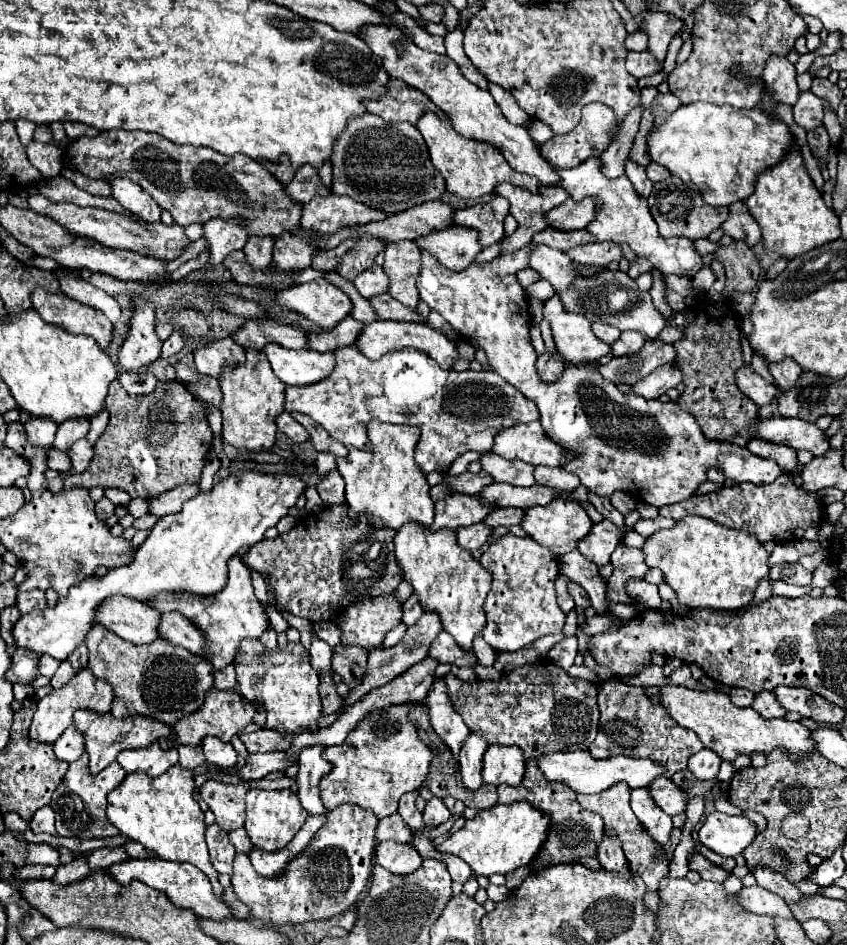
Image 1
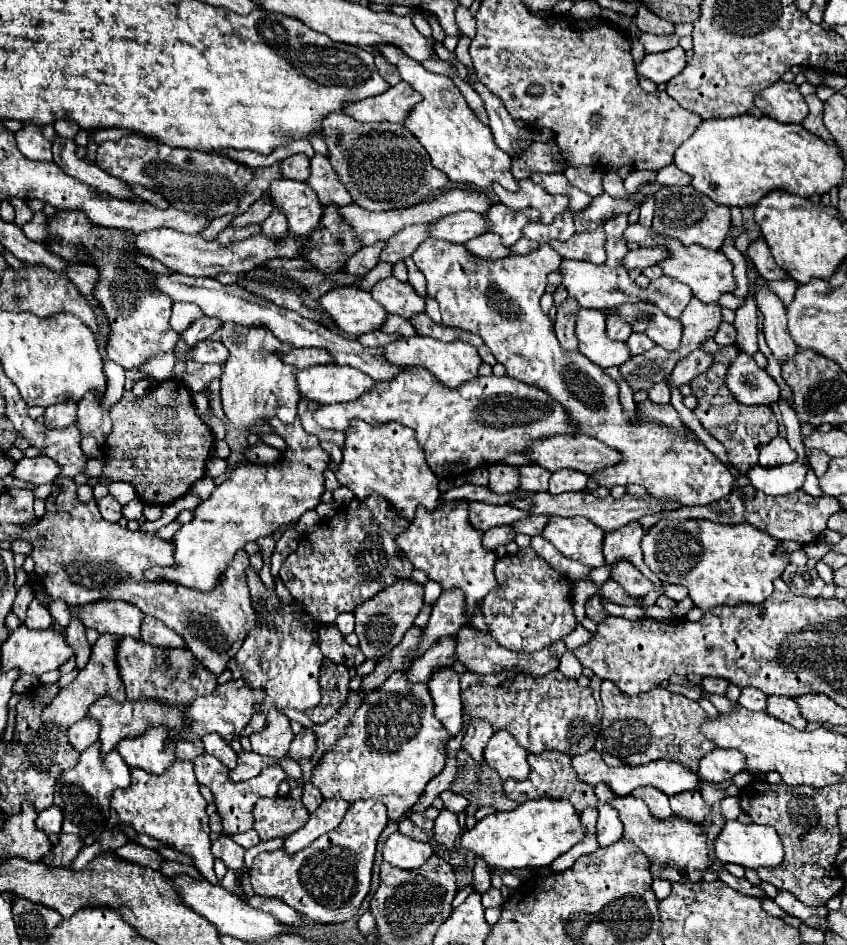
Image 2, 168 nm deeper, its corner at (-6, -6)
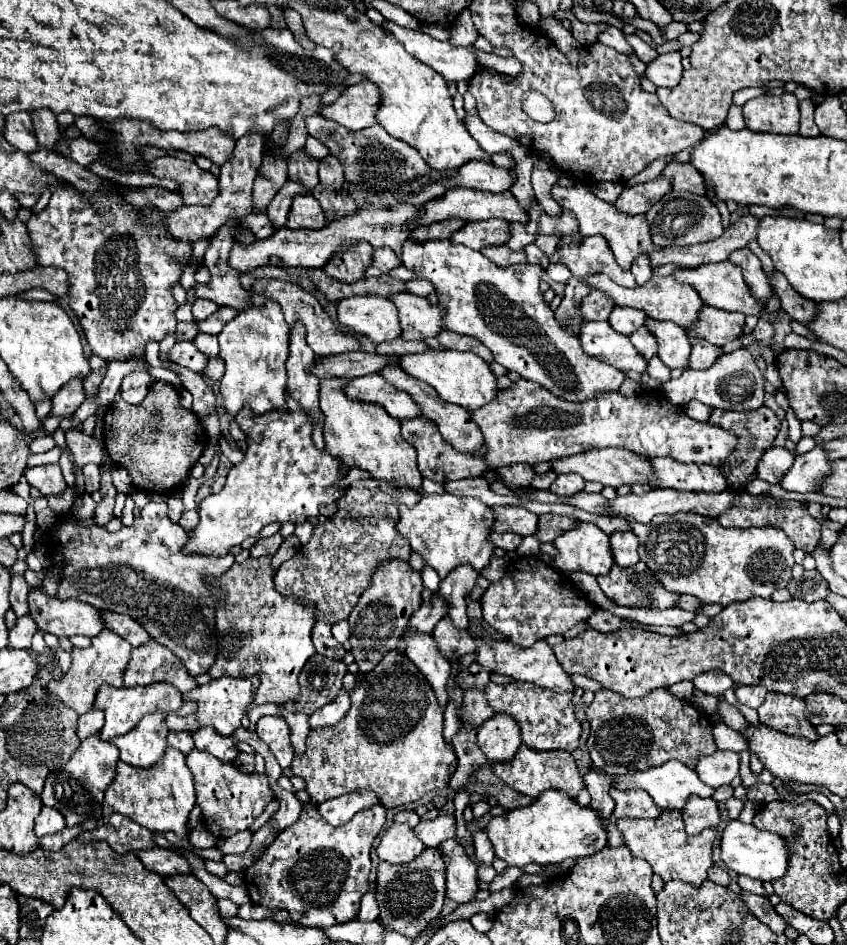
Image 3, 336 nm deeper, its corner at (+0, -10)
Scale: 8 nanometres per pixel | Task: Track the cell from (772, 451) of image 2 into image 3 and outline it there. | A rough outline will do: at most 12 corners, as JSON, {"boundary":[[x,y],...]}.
{"boundary":[[770,447],[756,467],[756,475],[770,485],[794,463],[788,449]]}

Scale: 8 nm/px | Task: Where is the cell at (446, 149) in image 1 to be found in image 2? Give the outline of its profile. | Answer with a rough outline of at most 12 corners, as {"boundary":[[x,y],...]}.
{"boundary":[[394,45],[380,53],[424,101],[408,115],[432,165],[460,185],[518,189],[496,147],[446,75]]}

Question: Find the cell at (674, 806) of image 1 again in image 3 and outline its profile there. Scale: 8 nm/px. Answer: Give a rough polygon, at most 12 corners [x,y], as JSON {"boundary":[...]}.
{"boundary":[[692,797],[682,815],[686,833],[698,835],[722,819],[714,799]]}

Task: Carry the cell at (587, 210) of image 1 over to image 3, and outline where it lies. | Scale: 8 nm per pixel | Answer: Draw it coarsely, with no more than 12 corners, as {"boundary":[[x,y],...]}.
{"boundary":[[658,175],[624,189],[616,205],[630,215],[646,213],[672,181]]}

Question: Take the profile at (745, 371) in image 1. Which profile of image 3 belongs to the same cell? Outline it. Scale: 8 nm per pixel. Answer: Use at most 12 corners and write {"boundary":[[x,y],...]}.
{"boundary":[[748,349],[660,385],[674,405],[752,411],[764,377]]}

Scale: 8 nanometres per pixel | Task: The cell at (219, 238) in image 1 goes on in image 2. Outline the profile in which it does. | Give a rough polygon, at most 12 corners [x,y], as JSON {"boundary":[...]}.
{"boundary":[[260,197],[242,215],[232,219],[232,227],[262,225],[272,213],[268,197]]}

